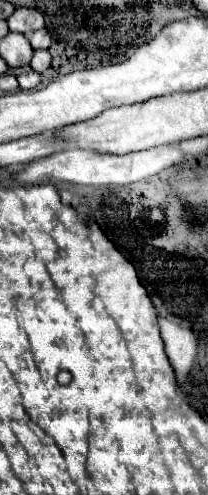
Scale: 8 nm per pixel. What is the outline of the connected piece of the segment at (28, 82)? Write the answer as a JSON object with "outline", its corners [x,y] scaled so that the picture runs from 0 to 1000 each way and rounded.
{"outline":[[[149,141],[149,145],[130,145],[130,149],[91,149],[82,162],[91,162],[101,182],[149,182],[149,178],[178,178],[178,174],[188,174],[188,166],[197,166],[197,149]]]}

